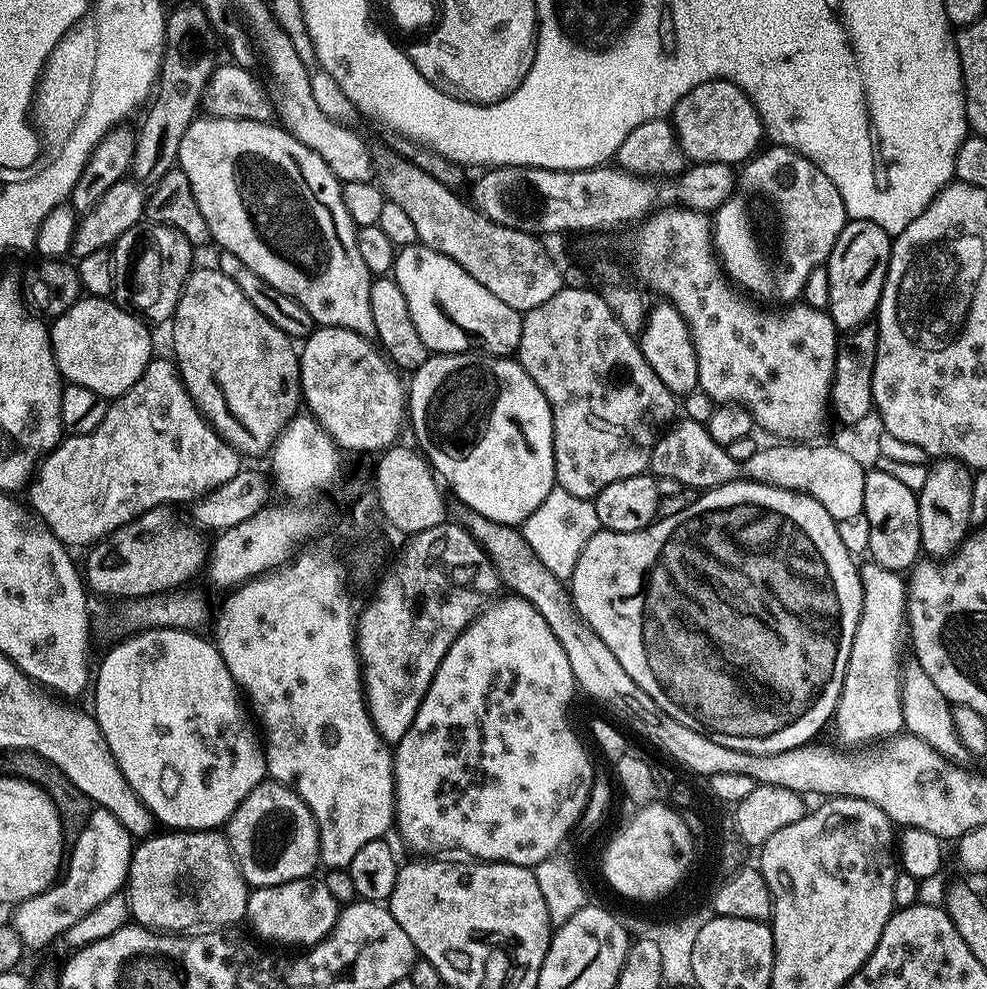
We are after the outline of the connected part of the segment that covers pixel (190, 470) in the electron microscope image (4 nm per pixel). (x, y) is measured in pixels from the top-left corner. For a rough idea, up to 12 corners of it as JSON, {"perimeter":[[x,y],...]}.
{"perimeter":[[171,359],[38,465],[32,508],[91,546],[242,471]]}

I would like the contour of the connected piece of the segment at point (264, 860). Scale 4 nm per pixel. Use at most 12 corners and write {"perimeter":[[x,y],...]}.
{"perimeter":[[259,784],[226,825],[252,888],[313,875],[311,810],[287,784]]}

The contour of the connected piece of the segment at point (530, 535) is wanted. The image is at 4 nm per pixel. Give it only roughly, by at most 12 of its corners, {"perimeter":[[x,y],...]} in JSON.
{"perimeter":[[559,486],[522,525],[562,582],[601,526],[595,503]]}

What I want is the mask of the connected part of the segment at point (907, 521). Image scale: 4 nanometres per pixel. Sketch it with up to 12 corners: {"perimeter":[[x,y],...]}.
{"perimeter":[[889,474],[864,478],[868,552],[917,563],[920,501]]}

